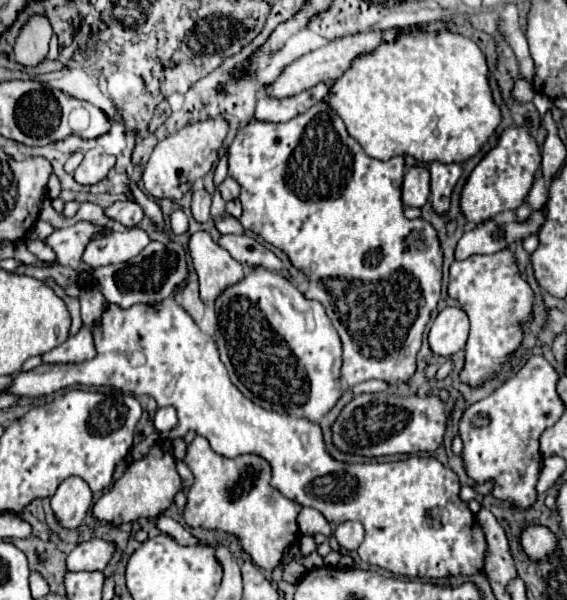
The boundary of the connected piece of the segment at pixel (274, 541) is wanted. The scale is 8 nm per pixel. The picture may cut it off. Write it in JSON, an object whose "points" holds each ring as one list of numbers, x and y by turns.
{"points":[[197,436,189,444,185,464,195,476,193,486,187,492,185,522,191,528,235,534,243,550,249,552,259,568,273,570,281,562,283,550,299,540,297,516,303,506,271,488,271,466,259,456,237,456,235,460,219,456,203,436]]}

